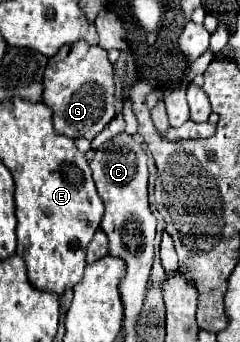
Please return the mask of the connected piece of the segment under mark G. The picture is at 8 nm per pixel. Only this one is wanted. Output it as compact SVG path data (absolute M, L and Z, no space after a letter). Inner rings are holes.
M82 39L76 41L76 45L60 49L46 65L42 101L54 111L56 133L92 141L116 115L116 83L106 51L100 45L90 45Z

